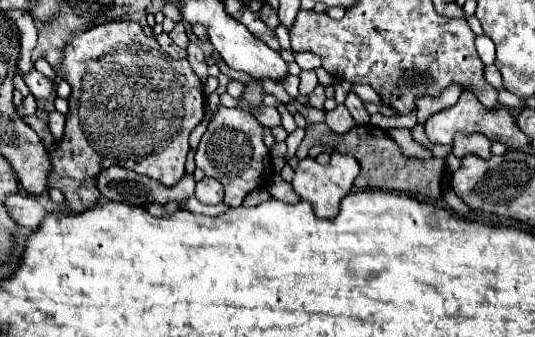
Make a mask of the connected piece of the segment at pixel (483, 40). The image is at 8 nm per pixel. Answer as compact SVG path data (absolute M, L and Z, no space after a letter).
M486 35L476 37L476 51L478 51L478 57L482 59L484 65L492 65L494 63L496 49L494 49L494 43L492 43L490 37L486 37Z

